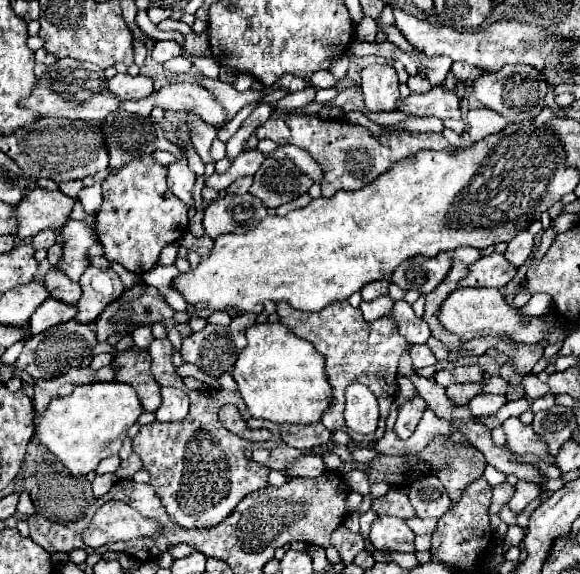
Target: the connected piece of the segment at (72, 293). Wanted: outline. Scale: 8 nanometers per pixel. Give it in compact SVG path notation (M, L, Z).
M50 268L46 278L46 288L50 292L50 296L66 302L66 304L76 304L82 296L82 288L78 282L66 278L66 274L62 270L56 270L56 268Z

